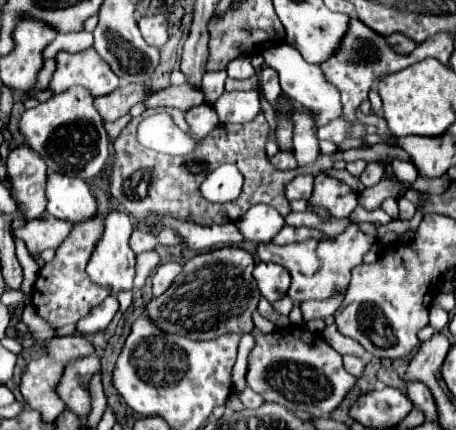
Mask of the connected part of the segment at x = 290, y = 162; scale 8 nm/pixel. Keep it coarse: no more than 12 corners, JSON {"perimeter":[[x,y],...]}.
{"perimeter":[[277,152],[271,164],[279,170],[295,170],[293,152]]}

